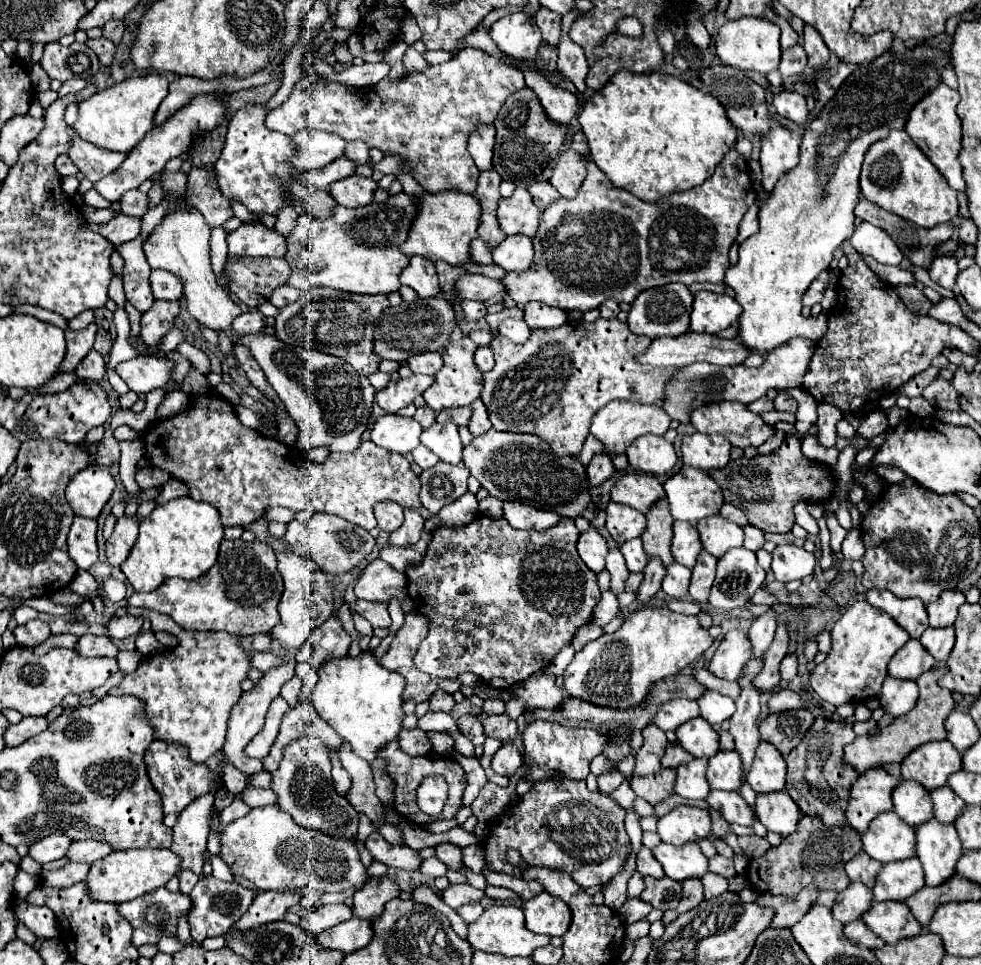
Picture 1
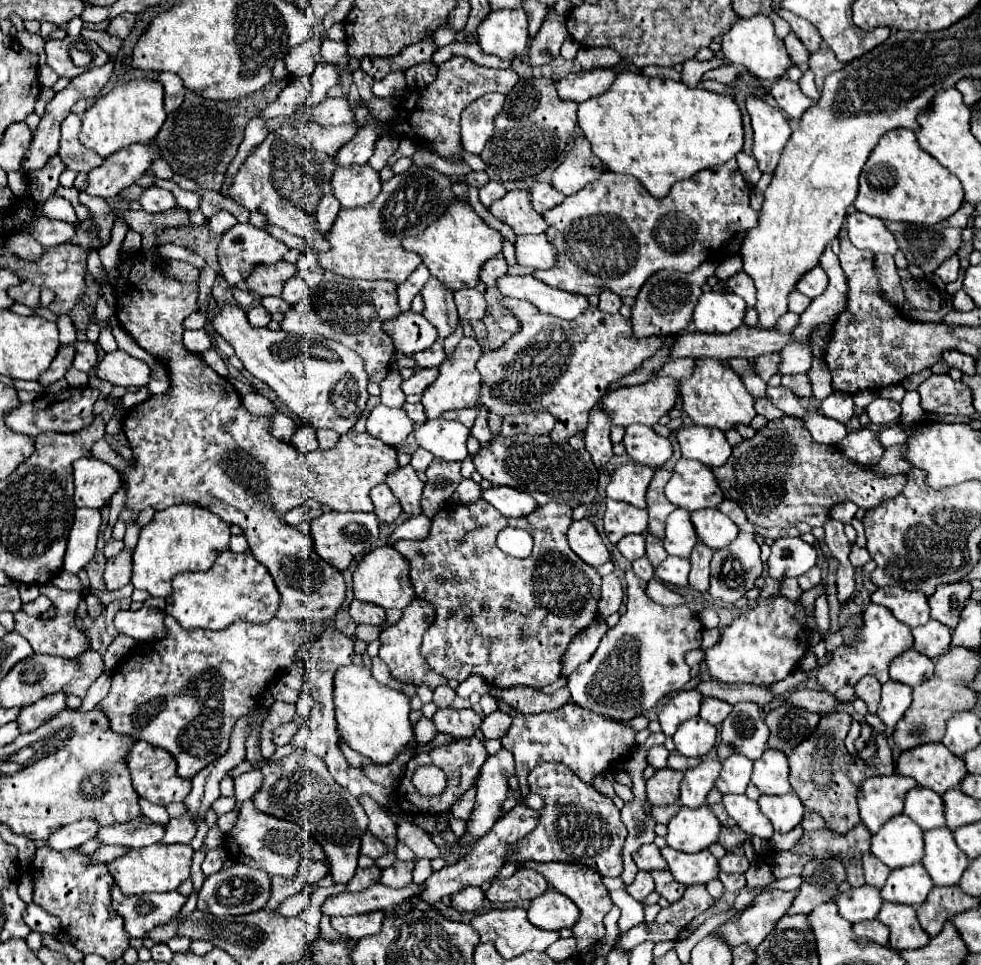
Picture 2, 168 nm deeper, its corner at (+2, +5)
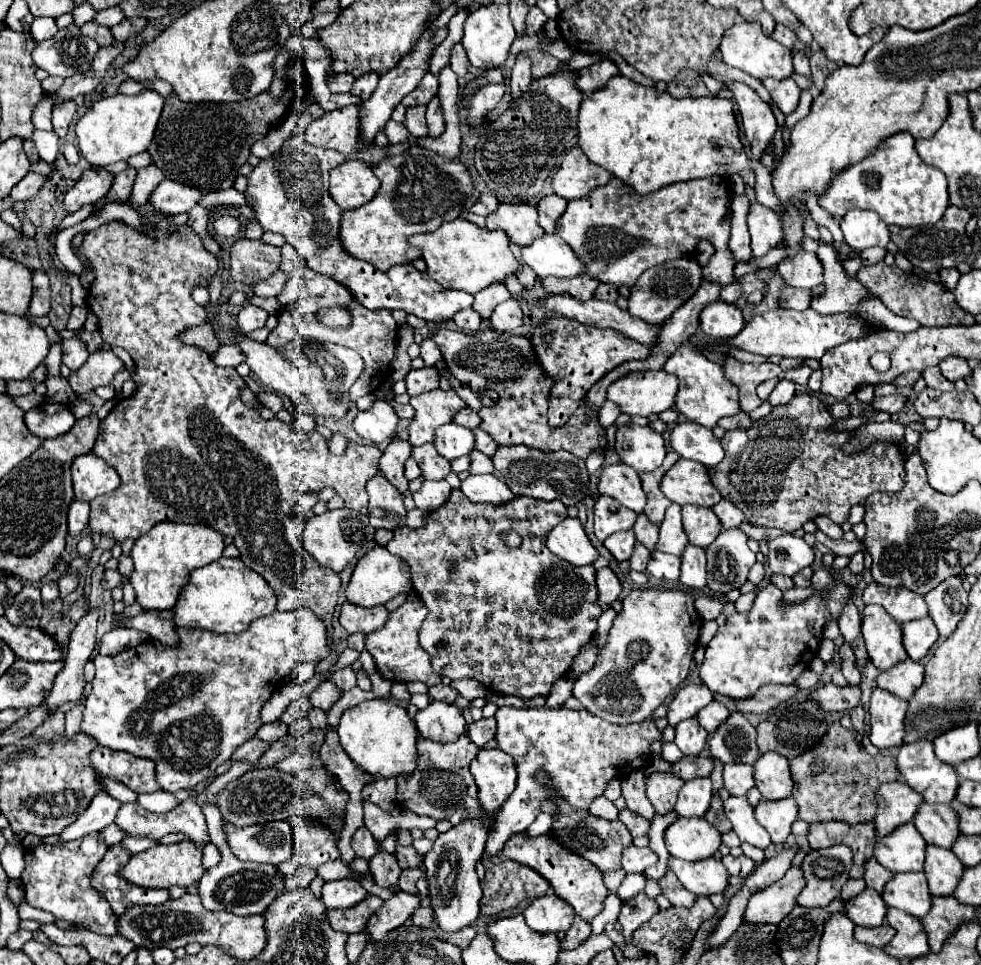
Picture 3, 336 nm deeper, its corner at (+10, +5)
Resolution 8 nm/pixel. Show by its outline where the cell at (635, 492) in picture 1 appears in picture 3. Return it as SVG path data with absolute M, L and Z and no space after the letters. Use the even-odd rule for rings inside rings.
M626 464L606 466L600 474L598 490L604 496L616 498L622 506L634 512L642 512L646 506L646 496L640 486L640 476L634 468Z

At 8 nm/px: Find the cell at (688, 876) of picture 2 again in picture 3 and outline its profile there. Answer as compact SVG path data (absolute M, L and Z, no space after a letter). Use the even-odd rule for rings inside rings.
M672 856L668 860L668 870L672 870L682 886L696 896L710 896L716 892L722 894L728 886L728 872L724 864L712 856L702 862L682 862Z

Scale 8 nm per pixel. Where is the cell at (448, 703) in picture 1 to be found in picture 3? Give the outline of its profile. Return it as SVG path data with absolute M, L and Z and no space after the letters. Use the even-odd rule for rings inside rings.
M436 684L436 686L432 686L432 688L428 690L428 696L430 696L430 700L442 700L442 702L452 704L458 694L456 694L456 690L452 690L452 688L446 686L446 684Z

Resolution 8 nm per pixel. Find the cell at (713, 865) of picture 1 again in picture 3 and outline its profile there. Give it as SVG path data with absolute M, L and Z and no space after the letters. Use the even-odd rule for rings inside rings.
M730 854L722 858L722 864L726 866L726 870L728 870L730 876L740 876L740 878L746 878L756 868L756 862L752 862L750 858L746 858L746 856L734 858Z

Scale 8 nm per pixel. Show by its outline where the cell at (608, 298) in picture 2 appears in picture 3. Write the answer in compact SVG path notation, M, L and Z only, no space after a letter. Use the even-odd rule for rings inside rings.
M600 284L594 292L594 298L602 300L602 302L616 302L618 300L618 290L612 284Z

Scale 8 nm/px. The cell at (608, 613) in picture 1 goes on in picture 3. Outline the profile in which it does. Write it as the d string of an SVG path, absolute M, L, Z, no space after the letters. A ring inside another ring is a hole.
M602 568L596 572L596 586L598 586L598 604L602 610L608 610L614 600L618 600L622 586L616 574L610 568Z

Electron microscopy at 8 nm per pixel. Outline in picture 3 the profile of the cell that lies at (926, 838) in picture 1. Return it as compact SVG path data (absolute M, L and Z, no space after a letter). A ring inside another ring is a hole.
M926 846L924 874L928 878L932 896L950 896L960 882L964 872L962 862L952 850L942 850L940 846Z

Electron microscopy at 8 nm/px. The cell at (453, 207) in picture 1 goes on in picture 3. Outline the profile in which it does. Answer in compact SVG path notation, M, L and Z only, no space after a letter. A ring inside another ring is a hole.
M464 218L442 222L442 226L434 232L414 234L410 236L410 244L422 250L422 260L426 262L426 272L432 280L436 280L442 288L464 290L468 294L476 294L496 280L504 282L504 278L518 268L518 262L508 248L508 236L502 230L490 232L488 228L474 226Z

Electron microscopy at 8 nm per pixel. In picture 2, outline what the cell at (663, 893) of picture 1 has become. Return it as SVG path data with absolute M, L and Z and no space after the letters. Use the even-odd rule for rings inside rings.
M654 870L652 876L656 882L656 892L660 896L664 896L668 902L678 902L684 896L686 886L682 886L680 882L674 882L674 878L668 870Z

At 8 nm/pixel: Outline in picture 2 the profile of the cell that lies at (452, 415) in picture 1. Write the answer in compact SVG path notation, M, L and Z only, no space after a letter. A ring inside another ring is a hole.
M464 408L464 410L454 410L454 412L446 412L446 414L444 414L444 418L458 420L458 422L462 422L466 428L472 428L476 416L478 416L478 408Z

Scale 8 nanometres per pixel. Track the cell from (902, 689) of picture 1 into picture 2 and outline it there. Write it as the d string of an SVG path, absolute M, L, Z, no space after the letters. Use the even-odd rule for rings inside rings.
M888 680L882 686L882 700L880 700L880 706L878 706L880 720L890 730L894 730L896 724L898 724L898 720L908 710L910 702L912 702L912 688L910 686L902 686L900 682Z

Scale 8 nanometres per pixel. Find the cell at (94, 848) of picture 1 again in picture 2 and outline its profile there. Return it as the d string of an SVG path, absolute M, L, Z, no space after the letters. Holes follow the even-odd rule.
M140 816L124 824L104 826L102 830L98 830L96 836L102 840L102 844L120 844L120 846L130 846L130 848L142 848L142 846L162 842L164 830L166 830L164 824L154 824L146 816Z

